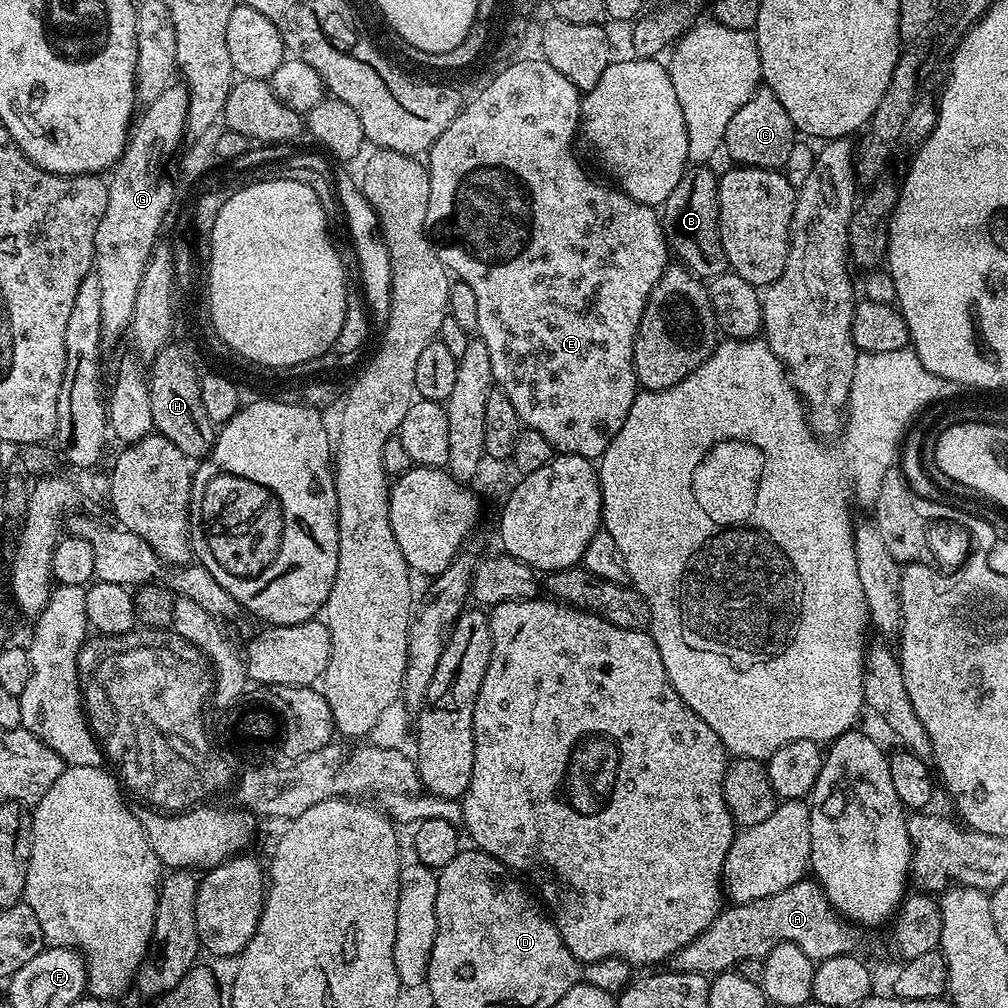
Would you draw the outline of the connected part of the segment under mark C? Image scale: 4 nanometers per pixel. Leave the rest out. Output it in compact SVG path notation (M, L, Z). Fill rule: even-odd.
M767 86L756 89L750 97L730 118L730 126L726 126L726 134L722 145L723 151L737 165L745 168L774 168L783 169L790 155L791 147L798 141L798 133L790 122L790 114L786 114L786 106L778 102L778 98Z

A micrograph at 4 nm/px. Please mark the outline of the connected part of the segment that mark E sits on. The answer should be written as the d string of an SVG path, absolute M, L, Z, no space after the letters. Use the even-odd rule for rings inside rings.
M520 59L505 63L508 65L489 84L483 85L479 98L461 107L454 122L442 130L440 137L428 149L426 167L430 178L430 202L426 206L424 229L428 232L428 240L437 258L455 279L466 282L466 286L474 290L474 298L478 298L478 338L486 342L486 350L490 350L490 370L495 387L504 392L506 398L510 398L521 425L538 430L538 434L544 435L546 442L550 442L557 453L585 456L587 460L595 461L604 455L614 434L622 430L622 422L626 422L630 406L634 406L638 391L632 361L634 342L642 322L642 310L646 310L646 302L650 298L650 290L654 290L658 278L670 263L670 245L664 235L661 213L653 205L638 202L615 186L607 188L591 180L587 170L580 165L572 149L576 136L578 140L582 99L580 89L570 82L570 78L566 78L566 74L558 74L558 70L554 70L548 60Z

